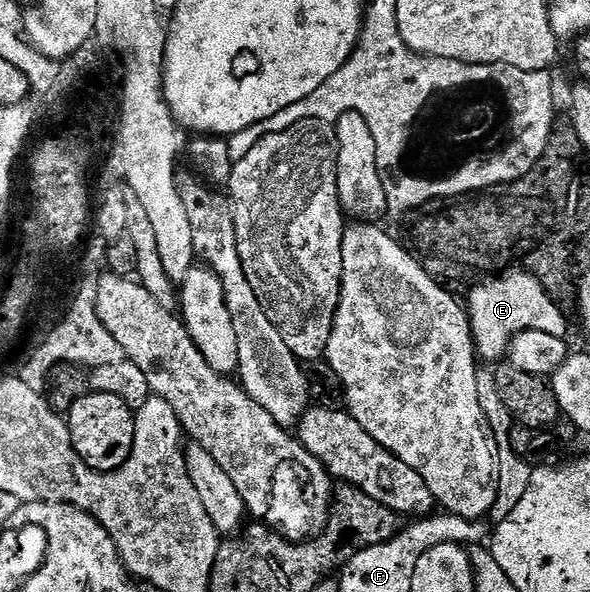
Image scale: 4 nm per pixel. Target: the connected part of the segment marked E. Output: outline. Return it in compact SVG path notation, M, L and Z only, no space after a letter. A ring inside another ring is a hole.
M511 270L484 280L487 280L484 284L474 285L476 288L465 303L465 316L476 353L483 354L487 344L510 345L511 339L525 330L541 330L545 334L562 337L568 335L567 320L562 310L551 301L550 294L543 289L544 281L522 270Z

